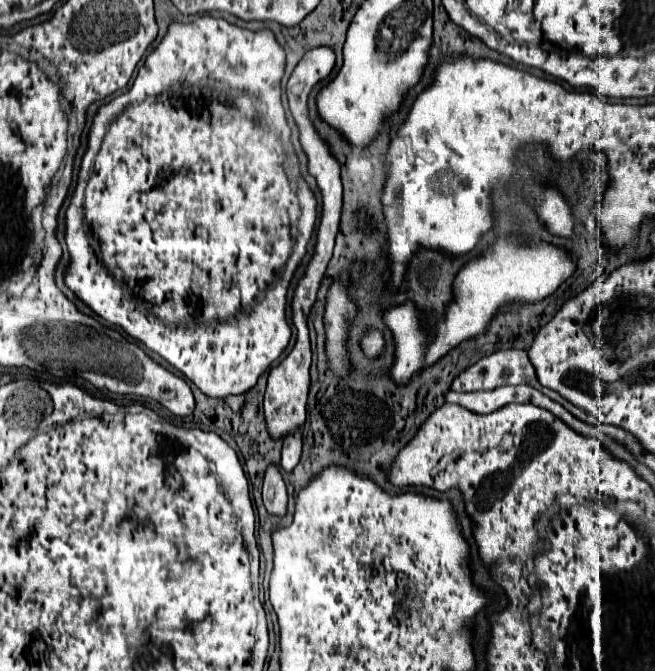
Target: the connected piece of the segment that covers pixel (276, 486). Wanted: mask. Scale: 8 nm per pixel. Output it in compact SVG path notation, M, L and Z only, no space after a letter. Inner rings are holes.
M270 466L266 476L264 476L264 488L262 488L262 498L264 498L264 508L272 516L286 516L286 504L288 504L288 494L284 480L280 476L280 470L276 466Z

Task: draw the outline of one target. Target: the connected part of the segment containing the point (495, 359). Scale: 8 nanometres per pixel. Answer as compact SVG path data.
M498 350L490 356L480 358L476 364L472 364L464 372L460 372L452 380L450 390L472 392L472 390L492 390L492 388L506 386L506 384L520 384L520 380L528 380L528 376L532 376L532 372L534 372L534 368L530 364L530 358L528 358L526 350Z

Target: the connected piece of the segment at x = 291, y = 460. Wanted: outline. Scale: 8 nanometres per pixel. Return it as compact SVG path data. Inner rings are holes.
M294 432L292 436L284 440L284 446L282 446L282 462L280 462L282 470L292 472L300 460L300 454L302 454L300 452L300 432Z

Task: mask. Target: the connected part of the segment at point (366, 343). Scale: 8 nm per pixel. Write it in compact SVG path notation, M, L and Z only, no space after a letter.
M370 330L368 336L362 340L362 350L366 352L368 358L376 358L382 354L384 350L384 340L382 340L382 334L376 332L376 330Z

